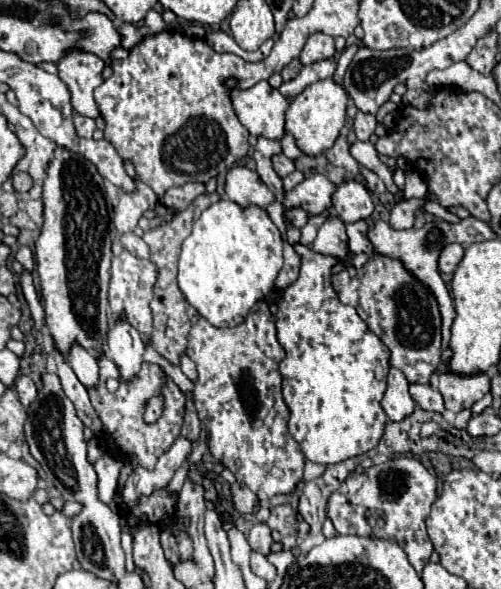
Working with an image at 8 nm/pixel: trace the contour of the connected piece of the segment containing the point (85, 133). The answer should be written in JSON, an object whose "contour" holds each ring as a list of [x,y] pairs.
{"contour":[[[73,112],[73,122],[75,122],[75,128],[77,128],[79,136],[83,136],[83,138],[91,138],[93,136],[93,132],[95,132],[95,120],[93,118]]]}

